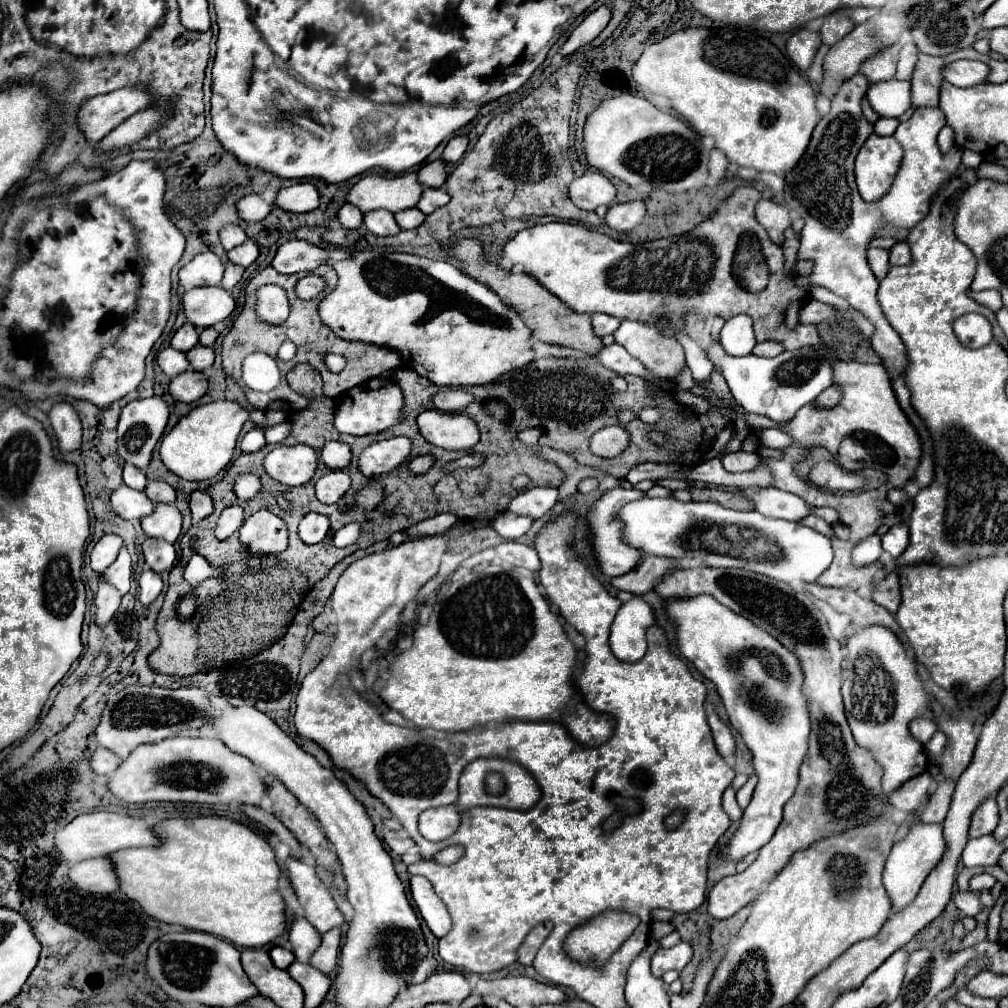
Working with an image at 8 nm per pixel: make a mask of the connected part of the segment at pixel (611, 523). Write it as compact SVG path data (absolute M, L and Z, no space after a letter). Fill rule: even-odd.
M612 488L608 490L606 494L602 494L590 508L588 516L586 516L586 524L588 524L588 530L590 530L590 544L592 544L592 550L594 550L594 556L596 556L596 562L598 562L598 568L602 574L614 578L614 576L622 576L626 572L630 572L642 558L642 552L640 550L632 550L630 546L626 546L620 536L622 536L622 522L618 520L618 510L636 500L636 498L644 498L644 492L638 492L634 488Z

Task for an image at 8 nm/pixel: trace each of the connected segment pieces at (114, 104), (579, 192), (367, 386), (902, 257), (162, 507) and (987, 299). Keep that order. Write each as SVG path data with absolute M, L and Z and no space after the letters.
M144 86L120 88L104 96L90 98L78 112L78 126L90 142L100 142L108 132L132 114L148 108L148 90Z
M586 172L580 178L574 178L574 182L568 188L568 194L580 210L596 210L602 204L612 204L616 198L614 184L600 172Z
M372 378L346 394L342 394L342 400L338 404L338 410L334 414L334 427L344 434L376 434L384 432L396 424L402 422L402 410L404 410L404 396L402 390L388 378Z
M896 242L890 248L890 264L892 266L902 266L902 264L910 264L912 256L910 256L910 248L908 242Z
M156 504L156 510L142 520L142 530L150 538L174 542L182 530L182 514L174 504Z
M984 290L984 292L970 292L972 298L976 298L978 302L982 302L984 306L988 306L994 312L998 312L1002 308L1002 300L1000 300L1000 292L996 290Z

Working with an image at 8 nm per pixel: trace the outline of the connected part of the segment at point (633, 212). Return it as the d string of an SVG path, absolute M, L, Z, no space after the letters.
M626 202L626 204L614 204L608 208L604 216L604 224L618 232L630 232L634 230L646 216L646 204L644 202Z

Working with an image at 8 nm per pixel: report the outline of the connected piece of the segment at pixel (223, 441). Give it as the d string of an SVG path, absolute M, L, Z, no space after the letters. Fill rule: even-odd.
M216 400L210 404L196 406L188 416L180 418L180 422L162 438L160 458L170 472L184 480L208 480L228 466L244 422L254 416L255 424L265 423L264 411L244 410L236 400Z

